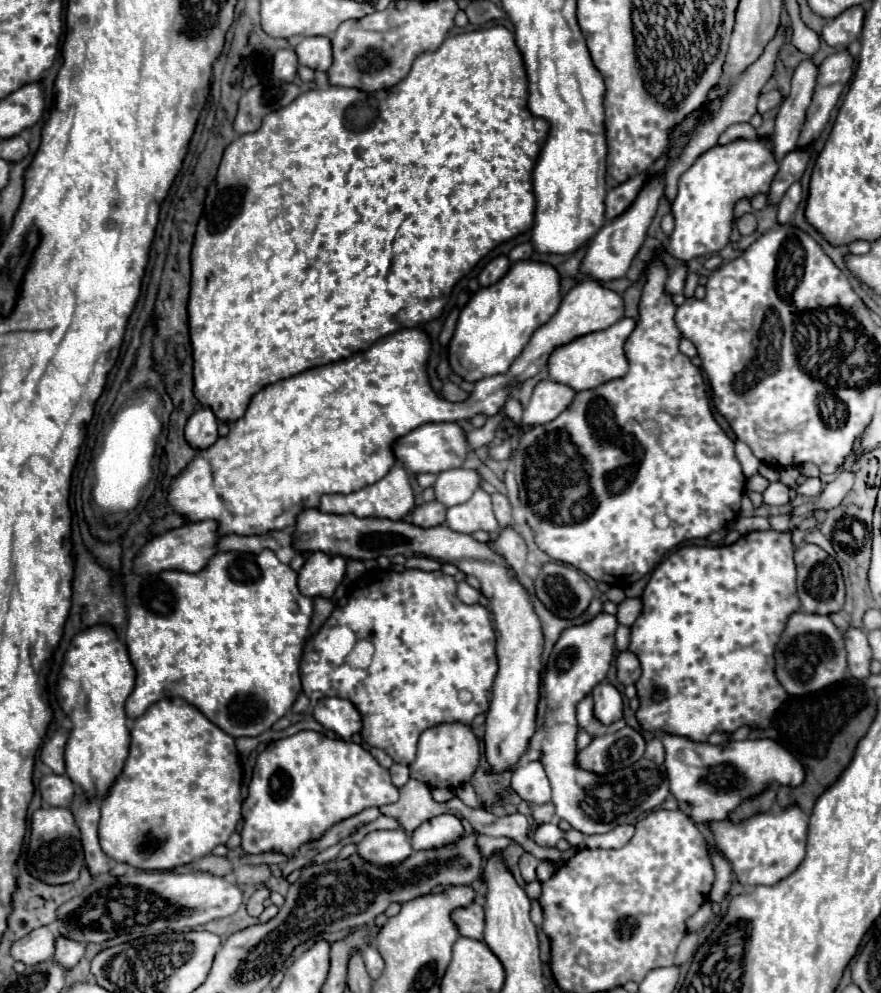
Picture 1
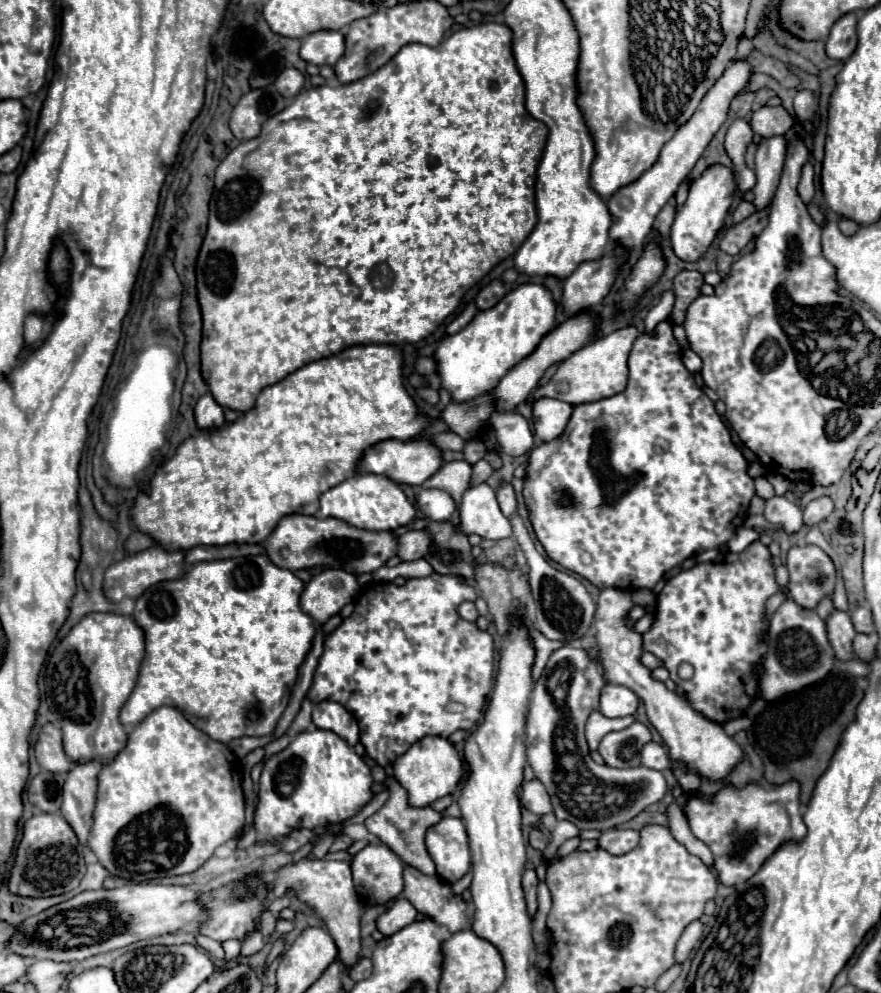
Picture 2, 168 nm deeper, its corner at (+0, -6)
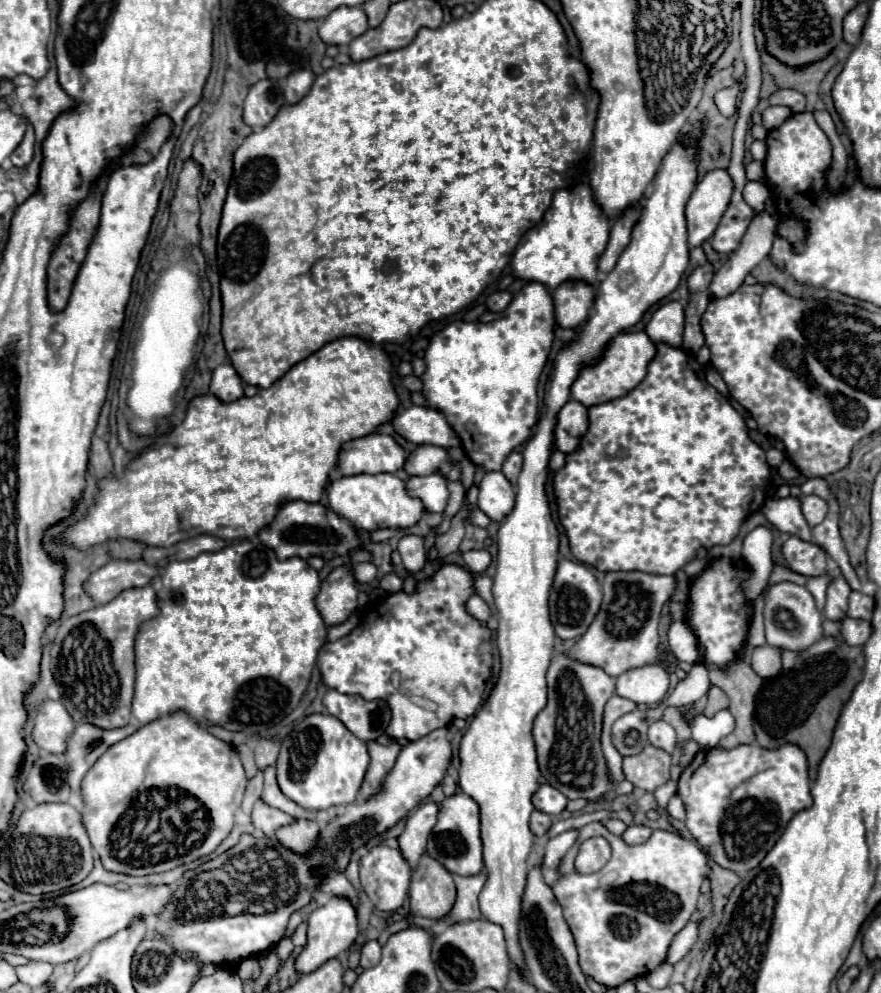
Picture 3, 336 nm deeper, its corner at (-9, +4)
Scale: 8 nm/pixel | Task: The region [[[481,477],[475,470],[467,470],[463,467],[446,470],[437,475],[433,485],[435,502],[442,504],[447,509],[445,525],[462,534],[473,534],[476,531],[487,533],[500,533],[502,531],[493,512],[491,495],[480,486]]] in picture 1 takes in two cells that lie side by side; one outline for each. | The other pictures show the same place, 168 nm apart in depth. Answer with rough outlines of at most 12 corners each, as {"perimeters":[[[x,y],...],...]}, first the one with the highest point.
{"perimeters":[[[475,470],[440,472],[435,502],[446,509],[463,504],[481,486]],[[481,487],[447,509],[445,525],[471,535],[502,531]]]}

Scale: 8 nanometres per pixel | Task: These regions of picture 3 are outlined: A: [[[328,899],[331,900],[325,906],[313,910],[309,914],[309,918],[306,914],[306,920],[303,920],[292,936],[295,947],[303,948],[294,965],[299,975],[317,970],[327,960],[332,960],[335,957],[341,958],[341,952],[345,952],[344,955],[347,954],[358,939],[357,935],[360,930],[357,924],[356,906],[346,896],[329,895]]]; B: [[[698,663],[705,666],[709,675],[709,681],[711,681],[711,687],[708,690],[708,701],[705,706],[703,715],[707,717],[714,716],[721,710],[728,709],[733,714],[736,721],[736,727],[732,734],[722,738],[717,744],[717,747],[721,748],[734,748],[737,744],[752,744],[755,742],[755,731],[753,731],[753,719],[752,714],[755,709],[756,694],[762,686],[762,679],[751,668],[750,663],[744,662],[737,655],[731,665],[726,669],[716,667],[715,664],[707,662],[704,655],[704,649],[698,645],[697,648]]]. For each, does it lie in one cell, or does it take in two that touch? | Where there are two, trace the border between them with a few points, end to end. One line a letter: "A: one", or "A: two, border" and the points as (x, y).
A: two, border (306, 919), (306, 944), (302, 947)
B: two, border (711, 686), (713, 684), (716, 685), (726, 695), (728, 708)

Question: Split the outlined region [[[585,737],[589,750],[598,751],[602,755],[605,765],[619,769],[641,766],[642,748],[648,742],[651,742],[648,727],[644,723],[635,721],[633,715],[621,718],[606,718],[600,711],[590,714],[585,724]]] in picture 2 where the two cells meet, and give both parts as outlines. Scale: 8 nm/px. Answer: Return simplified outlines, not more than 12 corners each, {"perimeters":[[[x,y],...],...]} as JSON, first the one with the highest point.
{"perimeters":[[[600,711],[585,724],[589,750],[597,751],[606,734],[634,723],[633,715],[606,718]],[[648,727],[606,734],[597,751],[612,768],[641,766]]]}

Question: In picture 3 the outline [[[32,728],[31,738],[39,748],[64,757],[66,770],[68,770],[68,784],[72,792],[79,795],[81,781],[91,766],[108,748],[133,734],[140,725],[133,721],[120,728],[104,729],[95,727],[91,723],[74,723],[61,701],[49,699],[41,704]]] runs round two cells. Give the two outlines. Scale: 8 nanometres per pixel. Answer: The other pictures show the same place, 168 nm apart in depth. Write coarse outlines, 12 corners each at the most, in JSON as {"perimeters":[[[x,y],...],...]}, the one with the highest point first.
{"perimeters":[[[45,700],[31,738],[64,755],[75,723],[61,701]],[[75,723],[63,755],[72,792],[108,748],[140,725]]]}

